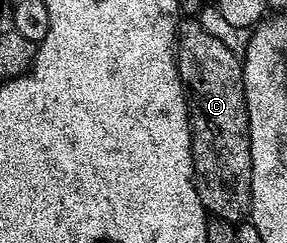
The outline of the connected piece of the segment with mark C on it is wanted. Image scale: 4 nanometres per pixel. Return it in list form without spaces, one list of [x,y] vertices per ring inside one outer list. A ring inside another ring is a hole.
[[[186,18],[178,26],[176,63],[182,86],[188,93],[194,185],[200,194],[200,202],[215,220],[245,221],[250,214],[252,194],[252,146],[244,98],[242,61],[236,54],[232,54],[232,50],[228,50],[228,46],[224,46],[224,42],[220,42],[220,38],[208,34],[197,18]]]

